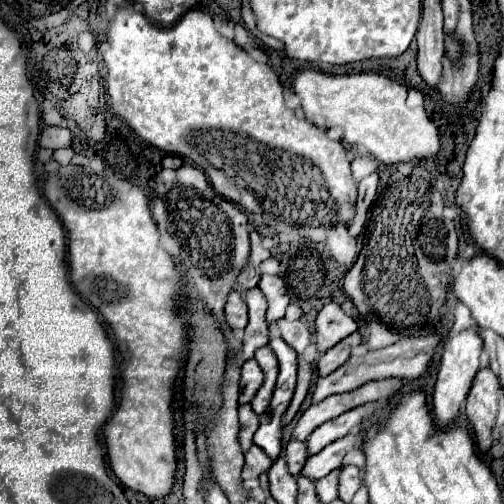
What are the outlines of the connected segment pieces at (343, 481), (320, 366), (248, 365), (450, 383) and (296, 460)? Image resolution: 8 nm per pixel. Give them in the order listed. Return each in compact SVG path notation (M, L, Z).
M341 466L339 470L341 470L341 474L339 474L339 500L351 502L353 494L361 486L361 476L359 476L361 470L357 466Z
M353 332L353 334L349 334L345 340L341 340L339 344L335 344L331 350L327 350L327 352L319 358L319 362L317 362L317 372L319 372L319 376L327 376L327 374L331 374L333 370L337 370L341 364L345 364L347 358L349 358L351 348L355 348L355 346L359 346L359 344L361 344L361 336L359 336L359 332Z
M247 360L243 362L241 368L241 382L239 382L239 404L247 404L251 400L251 396L255 396L255 392L259 390L259 384L263 382L263 372L259 368L259 364L255 360Z
M475 328L461 330L457 336L451 336L445 342L443 358L441 358L441 366L439 366L439 374L437 374L437 382L435 382L435 392L433 392L433 412L435 412L435 420L441 428L449 426L457 418L461 402L465 400L465 396L471 388L471 382L473 382L475 374L479 372L481 348L483 348L483 340Z
M291 440L285 446L285 460L287 460L287 470L297 476L307 460L307 450L305 450L305 442L299 440Z

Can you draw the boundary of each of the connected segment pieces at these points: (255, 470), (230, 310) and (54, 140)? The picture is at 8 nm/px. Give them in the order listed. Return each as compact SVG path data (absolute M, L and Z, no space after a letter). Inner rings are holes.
M255 444L243 456L245 456L245 466L243 466L243 472L241 472L243 480L257 478L261 472L267 472L273 466L273 460Z
M237 290L229 292L227 302L225 302L225 322L231 328L239 328L243 330L247 324L247 304L241 298L241 294Z
M45 126L41 130L39 136L39 146L49 148L49 150L57 150L57 148L69 148L71 146L71 130L63 128L63 126Z

